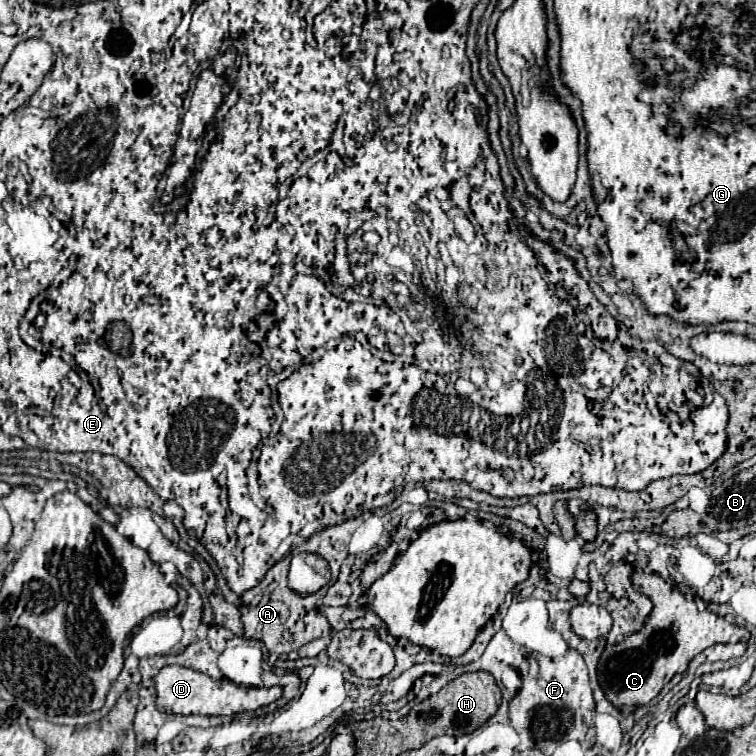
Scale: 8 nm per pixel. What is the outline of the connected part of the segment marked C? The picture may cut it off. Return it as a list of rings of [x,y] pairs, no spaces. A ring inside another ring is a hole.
[[[635,573],[633,587],[639,587],[639,591],[653,601],[653,611],[647,619],[649,623],[645,623],[641,631],[625,637],[621,643],[607,645],[597,667],[601,689],[615,707],[647,705],[659,695],[675,673],[683,673],[687,663],[707,647],[750,638],[745,627],[727,623],[711,611],[699,611],[697,605],[687,599],[673,581],[667,581],[655,573]]]

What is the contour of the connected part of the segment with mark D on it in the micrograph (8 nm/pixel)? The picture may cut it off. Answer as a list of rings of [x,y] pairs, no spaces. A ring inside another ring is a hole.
[[[167,665],[155,675],[157,709],[179,715],[236,715],[243,711],[255,711],[281,697],[281,687],[241,687],[229,679],[215,681],[205,673],[199,673],[181,665]]]

